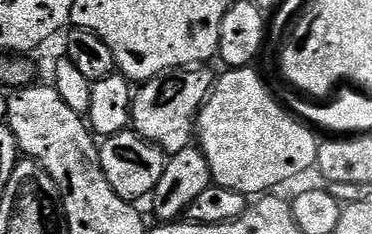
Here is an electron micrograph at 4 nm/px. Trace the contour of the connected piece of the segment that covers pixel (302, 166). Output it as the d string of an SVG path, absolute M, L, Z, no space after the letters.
M254 68L227 69L224 77L218 78L212 88L211 96L203 104L197 118L197 145L207 158L207 166L211 172L212 182L221 187L229 187L229 191L248 195L267 195L278 185L299 177L316 168L315 160L319 150L319 141L310 133L302 120L294 121L277 102L271 98L269 90L263 86L261 78L255 74Z

